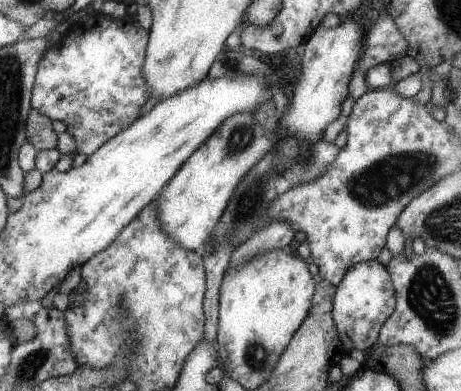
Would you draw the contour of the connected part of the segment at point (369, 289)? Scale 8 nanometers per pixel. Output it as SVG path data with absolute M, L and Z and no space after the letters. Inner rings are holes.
M377 260L357 263L346 272L342 282L336 285L333 320L346 352L371 348L378 342L383 324L394 314L396 290L393 290L394 284L391 284L393 276L389 276L387 269Z

